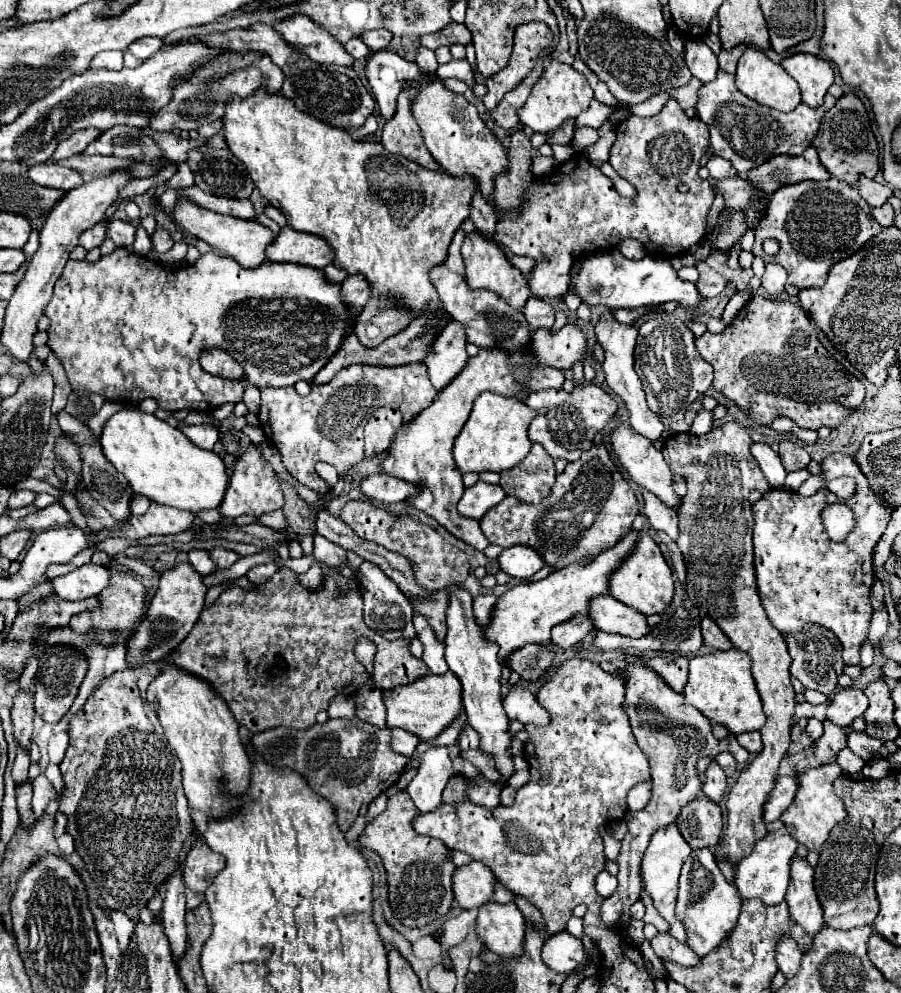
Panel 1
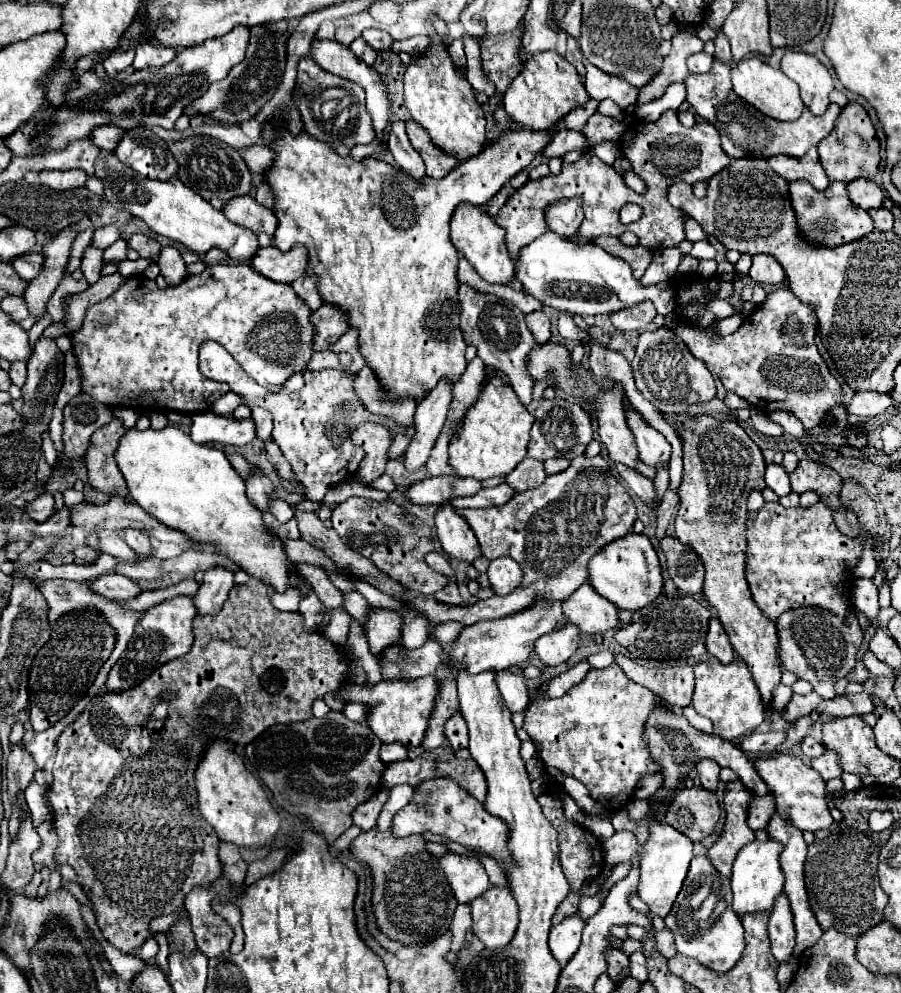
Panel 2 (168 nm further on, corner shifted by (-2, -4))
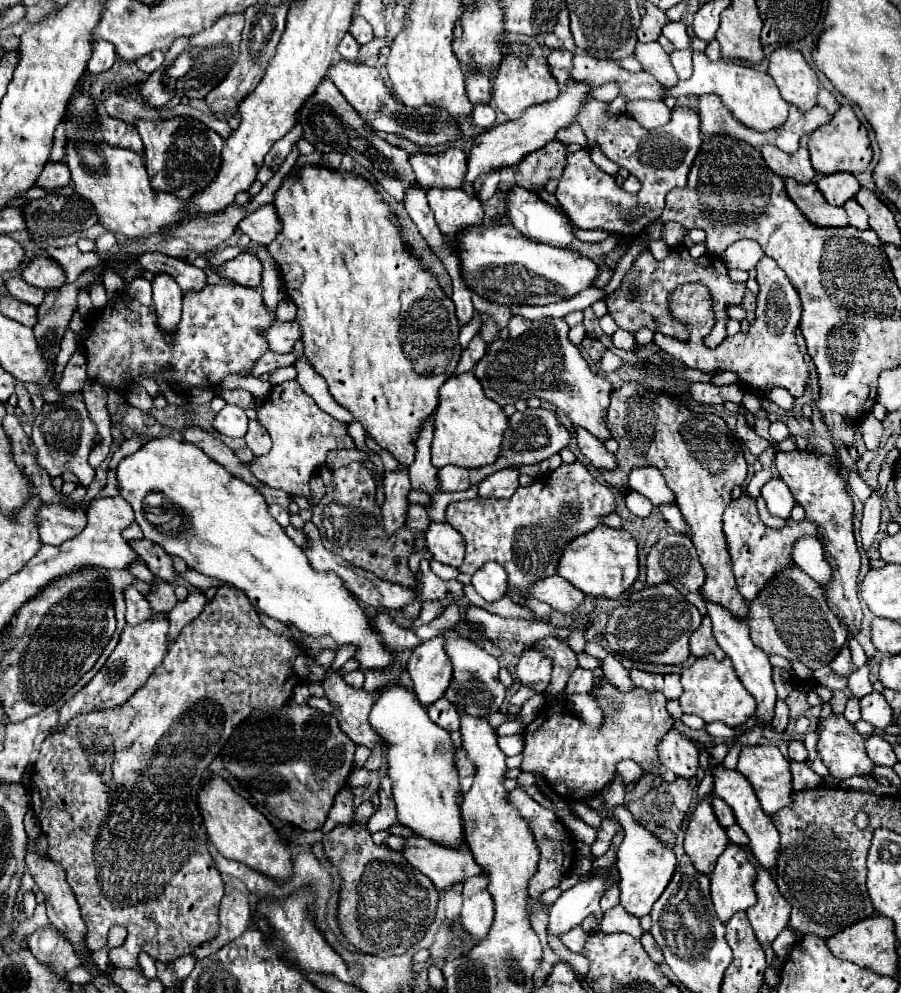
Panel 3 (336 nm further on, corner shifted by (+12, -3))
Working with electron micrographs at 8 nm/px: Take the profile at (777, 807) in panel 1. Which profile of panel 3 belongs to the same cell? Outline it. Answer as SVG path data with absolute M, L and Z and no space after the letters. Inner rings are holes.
M714 796L714 798L712 798L712 808L714 808L714 814L716 814L720 826L728 828L728 826L734 824L734 814L732 814L732 810L726 806L726 802L722 802L722 798L716 798L716 796Z

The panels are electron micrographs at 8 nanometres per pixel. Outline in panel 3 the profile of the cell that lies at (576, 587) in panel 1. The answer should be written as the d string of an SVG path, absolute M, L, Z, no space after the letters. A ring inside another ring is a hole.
M442 636L416 646L406 664L406 672L412 678L414 692L422 706L430 706L442 698L450 684L450 660L442 648Z

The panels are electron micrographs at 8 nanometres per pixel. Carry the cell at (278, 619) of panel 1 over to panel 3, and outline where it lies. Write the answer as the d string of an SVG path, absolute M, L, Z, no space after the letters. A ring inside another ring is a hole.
M220 586L212 602L204 608L204 612L184 626L180 632L178 640L170 644L166 658L162 660L160 666L150 674L150 678L140 686L122 706L114 710L100 710L100 712L90 712L90 714L80 714L70 722L70 726L60 732L52 734L42 742L40 756L34 764L34 774L32 774L32 788L38 792L40 798L32 798L32 808L40 820L40 828L48 840L48 852L50 856L62 864L66 870L66 882L76 894L76 900L80 904L80 914L82 920L86 922L86 946L90 950L100 950L106 946L106 934L108 928L114 924L122 924L128 930L128 938L122 946L112 948L108 952L110 964L116 968L130 968L136 972L142 972L138 964L138 954L146 952L150 958L156 962L174 962L176 958L184 954L192 954L194 948L210 942L212 938L218 936L218 908L220 900L224 894L224 884L220 878L220 872L214 866L214 860L208 852L208 838L206 830L202 824L200 808L198 808L198 792L202 784L202 776L208 770L210 762L218 756L234 728L250 714L254 708L266 708L266 706L282 706L288 702L292 688L308 678L308 664L306 664L306 654L294 644L292 640L278 636L270 632L258 618L258 612L250 602L246 602L244 594L238 594L238 590L230 590L230 586Z

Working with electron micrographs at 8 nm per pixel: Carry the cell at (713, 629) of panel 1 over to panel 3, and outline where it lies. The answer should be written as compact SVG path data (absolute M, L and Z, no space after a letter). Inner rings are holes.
M704 616L702 626L690 636L690 652L698 658L704 654L712 654L716 660L722 660L726 654L722 654L722 648L714 642L712 636L712 622L708 616Z

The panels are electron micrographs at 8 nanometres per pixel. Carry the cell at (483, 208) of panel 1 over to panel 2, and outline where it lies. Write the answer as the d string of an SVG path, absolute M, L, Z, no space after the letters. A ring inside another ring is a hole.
M500 189L500 191L484 205L484 211L488 211L488 215L496 215L498 209L504 205L506 197L508 197L508 191L506 191L506 189Z

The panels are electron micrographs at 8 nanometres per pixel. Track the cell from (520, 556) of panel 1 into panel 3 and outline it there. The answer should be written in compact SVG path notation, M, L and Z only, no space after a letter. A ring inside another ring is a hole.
M486 562L472 576L472 586L486 602L496 602L506 594L508 588L506 570L498 562Z

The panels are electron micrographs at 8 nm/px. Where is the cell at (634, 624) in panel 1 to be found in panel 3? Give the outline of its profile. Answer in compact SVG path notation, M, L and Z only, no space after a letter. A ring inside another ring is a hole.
M558 574L534 582L526 590L526 594L540 602L548 602L554 610L562 614L576 614L576 608L584 602L584 594Z

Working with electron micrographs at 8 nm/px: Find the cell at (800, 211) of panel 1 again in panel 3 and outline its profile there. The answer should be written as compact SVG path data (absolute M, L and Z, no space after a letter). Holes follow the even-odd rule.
M786 180L786 190L792 202L802 210L802 214L818 226L848 226L846 210L838 206L830 206L822 194L818 194L812 182L798 184L794 180Z

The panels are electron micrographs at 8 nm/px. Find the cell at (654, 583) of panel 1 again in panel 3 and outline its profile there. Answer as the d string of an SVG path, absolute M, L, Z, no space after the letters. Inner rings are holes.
M600 524L598 530L590 530L574 538L564 548L558 560L556 574L566 578L572 586L576 586L588 596L618 598L638 578L636 540L626 530L614 530L614 528L606 528L604 524Z

